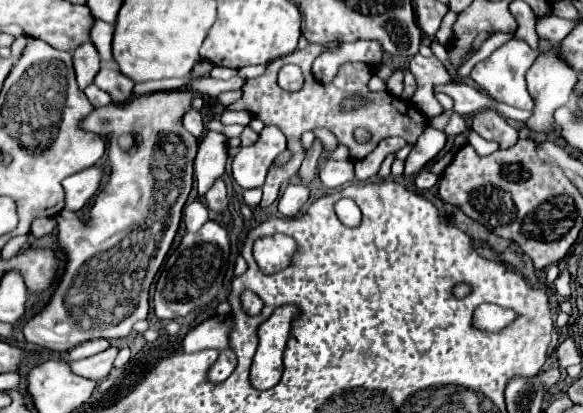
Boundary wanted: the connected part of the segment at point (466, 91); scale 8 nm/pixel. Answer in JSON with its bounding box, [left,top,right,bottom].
[434,84,532,122]

